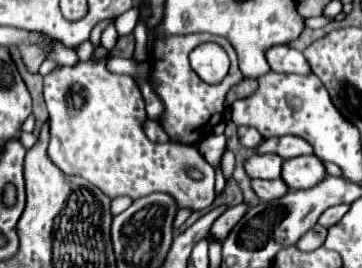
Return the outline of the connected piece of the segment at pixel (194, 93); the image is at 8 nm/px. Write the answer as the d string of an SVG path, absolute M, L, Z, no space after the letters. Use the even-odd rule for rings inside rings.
M191 34L178 36L158 36L154 40L154 46L150 48L148 54L148 64L150 64L150 76L148 82L152 86L152 90L158 94L158 98L164 104L164 112L160 114L158 122L164 128L164 132L170 136L172 142L178 144L198 144L200 140L204 140L212 128L222 120L222 112L224 112L224 94L236 84L240 82L240 78L244 78L238 70L238 60L236 60L236 52L230 46L228 40L220 38L220 36L212 36L212 34ZM202 42L216 42L220 44L230 58L230 72L226 74L226 78L220 84L206 84L192 68L188 62L188 54L192 52L192 48L196 48Z

